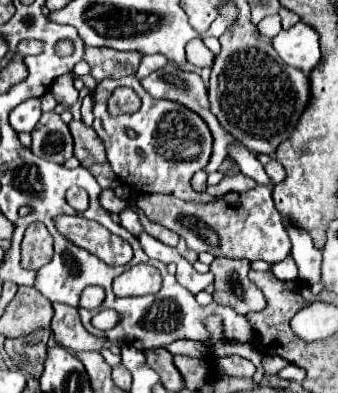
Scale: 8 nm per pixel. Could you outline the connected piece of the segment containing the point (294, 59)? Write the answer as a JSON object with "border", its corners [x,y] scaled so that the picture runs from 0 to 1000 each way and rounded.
{"border":[[[879,56],[873,66],[831,76],[802,107],[843,163],[885,173],[902,188],[914,188],[950,148],[944,87],[896,56]]]}

